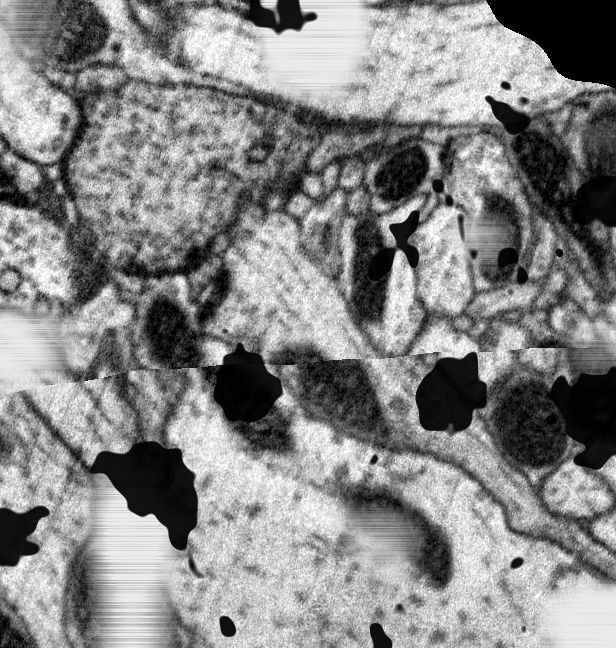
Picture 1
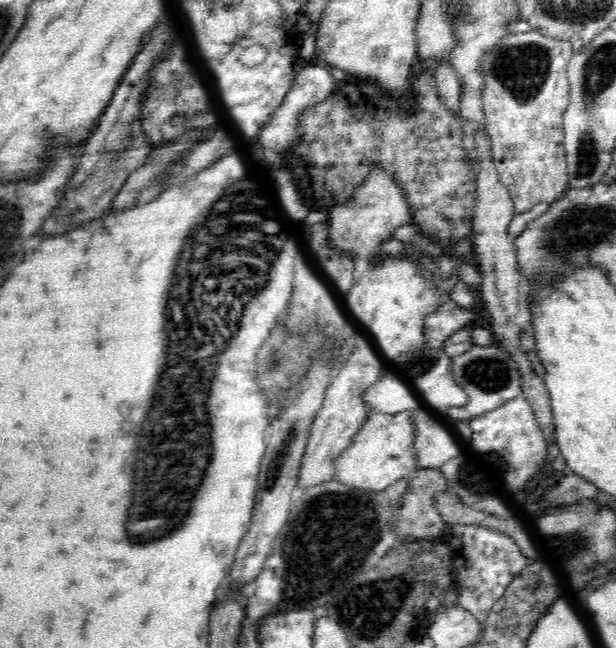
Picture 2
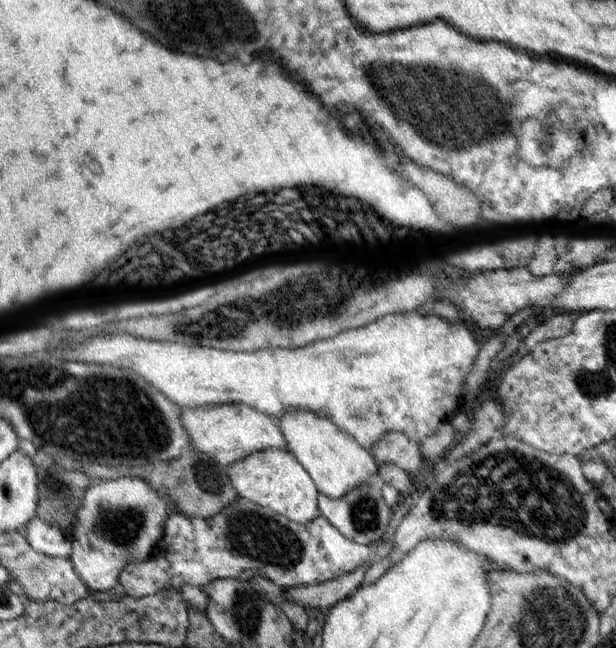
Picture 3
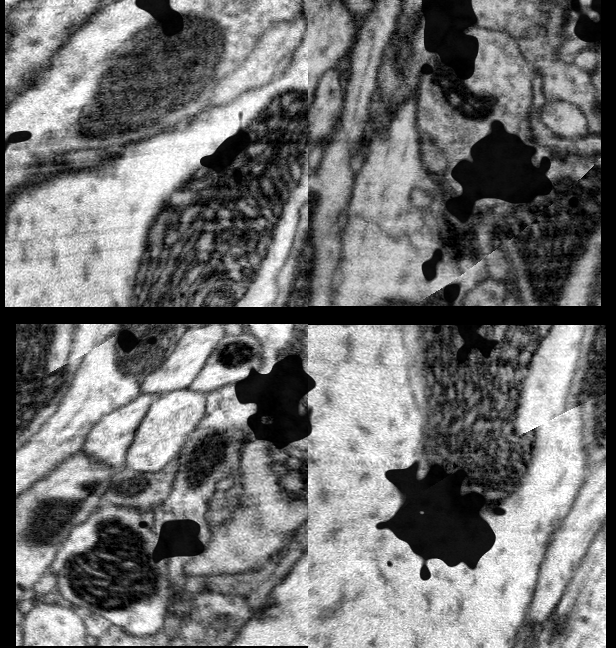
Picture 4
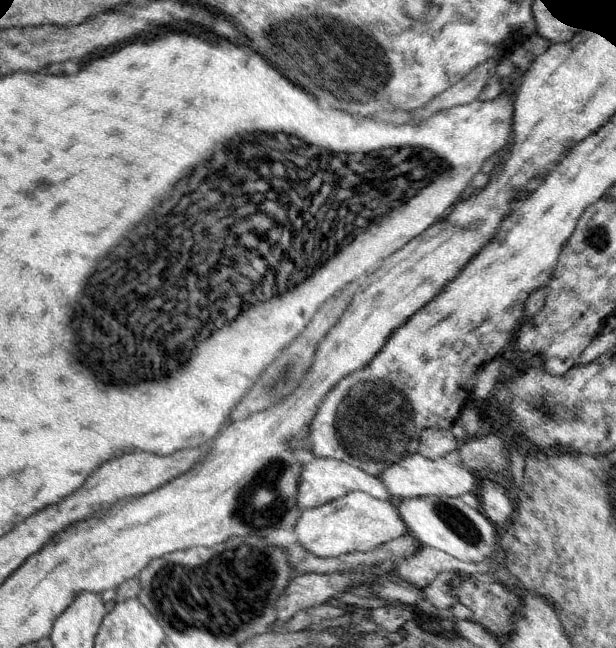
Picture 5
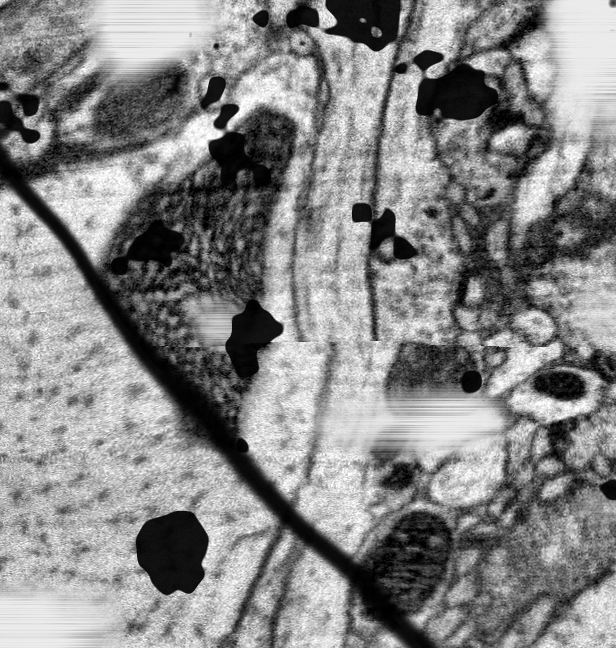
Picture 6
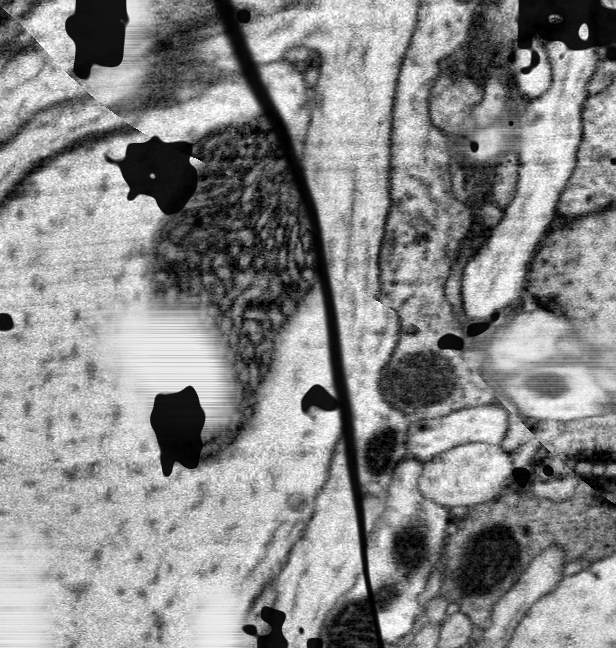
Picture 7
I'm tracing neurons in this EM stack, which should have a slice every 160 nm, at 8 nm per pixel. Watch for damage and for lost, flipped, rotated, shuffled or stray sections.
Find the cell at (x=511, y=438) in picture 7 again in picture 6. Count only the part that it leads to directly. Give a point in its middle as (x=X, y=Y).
(x=519, y=438)

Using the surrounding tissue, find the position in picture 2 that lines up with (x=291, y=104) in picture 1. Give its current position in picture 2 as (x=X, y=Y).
(x=496, y=233)

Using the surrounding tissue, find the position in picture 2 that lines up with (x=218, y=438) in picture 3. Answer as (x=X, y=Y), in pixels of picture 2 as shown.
(x=399, y=455)

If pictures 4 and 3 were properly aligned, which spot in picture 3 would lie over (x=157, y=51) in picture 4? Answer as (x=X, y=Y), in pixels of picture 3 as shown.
(x=466, y=94)

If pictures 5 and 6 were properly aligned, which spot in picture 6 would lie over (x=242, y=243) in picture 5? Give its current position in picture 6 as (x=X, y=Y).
(x=176, y=322)

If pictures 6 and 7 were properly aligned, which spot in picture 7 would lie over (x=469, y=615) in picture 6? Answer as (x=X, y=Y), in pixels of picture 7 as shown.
(x=466, y=603)

